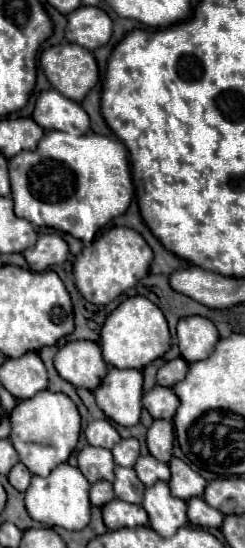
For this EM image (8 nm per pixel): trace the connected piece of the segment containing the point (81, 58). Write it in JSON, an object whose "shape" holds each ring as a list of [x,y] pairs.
{"shape":[[[79,44],[51,46],[43,50],[39,62],[51,86],[75,102],[81,102],[99,78],[93,54],[87,48],[79,48]]]}

